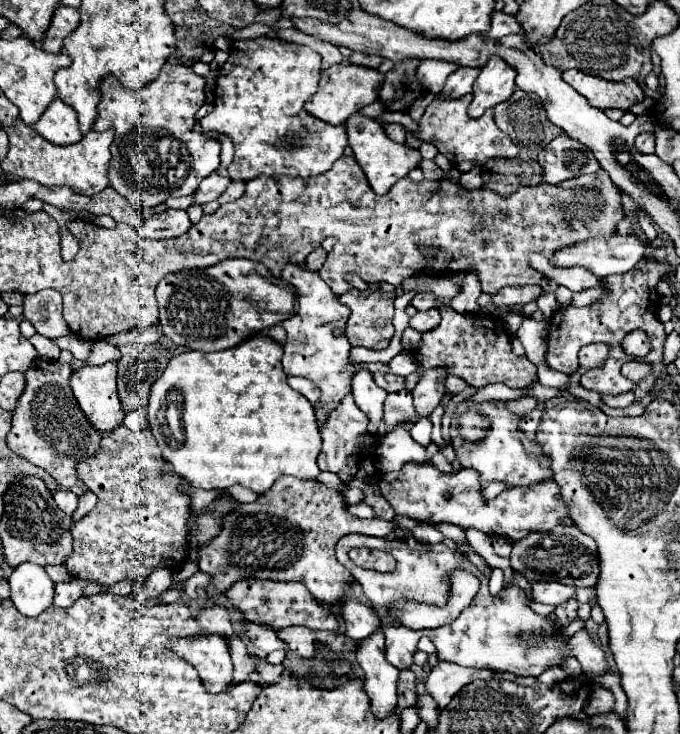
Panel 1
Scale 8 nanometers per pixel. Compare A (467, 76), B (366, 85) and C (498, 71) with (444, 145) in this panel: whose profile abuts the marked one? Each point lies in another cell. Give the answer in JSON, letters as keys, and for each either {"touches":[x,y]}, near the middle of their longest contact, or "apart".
{"A":{"touches":[454,97]},"B":"apart","C":{"touches":[470,115]}}

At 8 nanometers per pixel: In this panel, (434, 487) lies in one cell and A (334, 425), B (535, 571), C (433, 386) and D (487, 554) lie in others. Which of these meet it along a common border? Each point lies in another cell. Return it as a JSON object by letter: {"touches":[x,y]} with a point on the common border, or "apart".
{"A":{"touches":[385,497]},"B":{"touches":[542,531]},"C":"apart","D":{"touches":[479,531]}}

